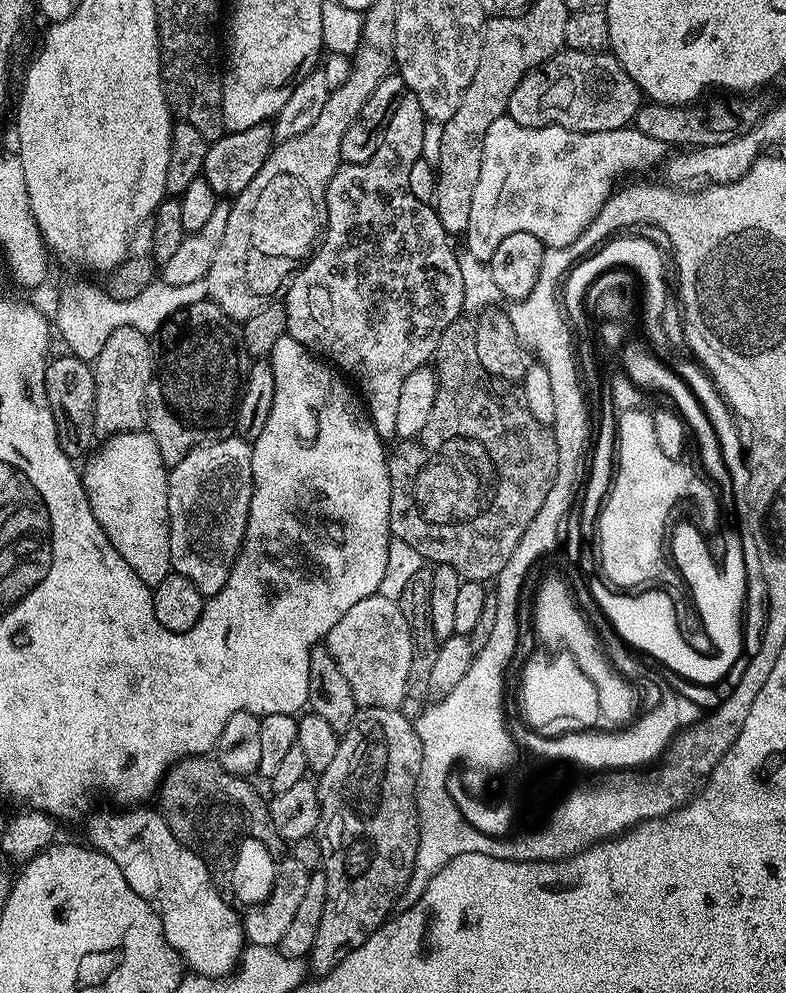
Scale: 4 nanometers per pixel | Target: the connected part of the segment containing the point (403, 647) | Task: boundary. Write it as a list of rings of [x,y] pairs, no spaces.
[[[379,594],[362,598],[355,606],[350,606],[338,622],[329,630],[326,647],[342,670],[343,677],[350,684],[354,698],[360,708],[400,708],[404,699],[409,699],[408,679],[412,661],[412,631],[402,614],[399,603]]]

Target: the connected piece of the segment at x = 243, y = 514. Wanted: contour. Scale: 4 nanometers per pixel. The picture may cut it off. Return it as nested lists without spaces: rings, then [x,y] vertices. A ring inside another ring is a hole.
[[[233,434],[225,440],[213,440],[200,444],[182,458],[182,462],[171,465],[168,474],[168,517],[170,518],[170,562],[173,572],[190,578],[194,586],[207,598],[216,596],[230,570],[234,566],[244,535],[248,529],[250,498],[252,497],[252,446],[247,440]]]

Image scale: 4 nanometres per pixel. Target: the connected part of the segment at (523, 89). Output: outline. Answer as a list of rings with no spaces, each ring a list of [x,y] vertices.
[[[564,48],[545,64],[531,68],[514,86],[506,113],[514,122],[531,128],[565,128],[571,132],[597,132],[629,127],[642,103],[640,87],[622,70],[611,51],[583,52]]]

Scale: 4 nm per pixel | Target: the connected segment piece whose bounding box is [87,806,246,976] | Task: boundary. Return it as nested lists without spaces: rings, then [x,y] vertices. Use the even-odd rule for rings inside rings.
[[[132,806],[127,810],[116,810],[120,812],[96,812],[88,820],[88,840],[87,843],[95,848],[98,852],[104,852],[112,861],[114,866],[118,866],[118,870],[122,870],[122,878],[126,878],[126,882],[130,886],[130,890],[134,890],[134,894],[138,894],[152,905],[160,913],[160,921],[164,927],[164,940],[170,942],[170,946],[175,952],[180,953],[180,959],[195,975],[198,976],[227,976],[236,970],[237,964],[240,963],[240,954],[246,947],[244,938],[244,926],[241,917],[236,916],[236,912],[227,904],[225,893],[217,888],[216,883],[212,880],[212,875],[208,872],[206,862],[202,862],[202,858],[198,858],[198,854],[194,854],[194,850],[186,850],[186,846],[182,846],[182,842],[178,842],[178,838],[174,838],[174,834],[170,830],[170,826],[166,826],[166,822],[160,812],[152,806]]]

